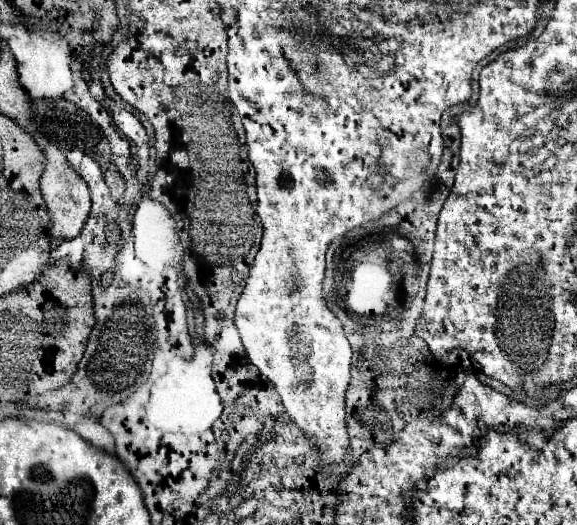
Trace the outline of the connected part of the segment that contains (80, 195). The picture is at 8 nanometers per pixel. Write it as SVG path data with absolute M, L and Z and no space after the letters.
M43 138L41 150L45 154L45 168L43 168L43 176L41 176L41 192L43 192L43 198L47 202L49 216L53 220L51 236L53 238L71 240L71 238L79 236L85 220L89 218L89 212L91 212L91 192L89 192L85 180L71 168L71 164L67 162L65 154L61 152L61 148L57 144L53 144L51 140Z

